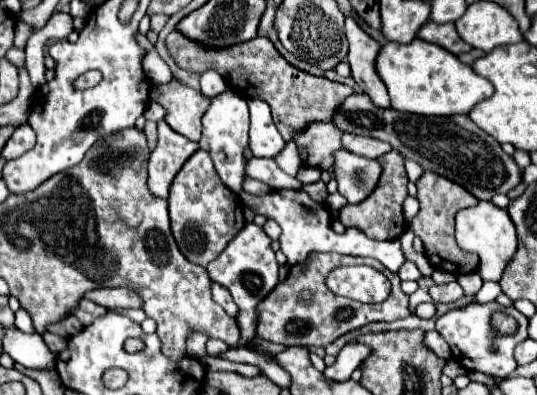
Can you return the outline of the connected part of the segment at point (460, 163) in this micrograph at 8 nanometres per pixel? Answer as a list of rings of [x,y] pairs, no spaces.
[[[353,93],[333,113],[331,123],[343,133],[367,135],[387,141],[405,159],[419,163],[425,171],[433,171],[453,183],[459,183],[481,201],[491,201],[493,195],[507,193],[517,183],[521,183],[521,169],[513,157],[503,153],[501,145],[491,135],[481,131],[469,119],[469,115],[421,117],[395,109],[379,109],[371,103],[371,99],[367,99],[367,95]]]

